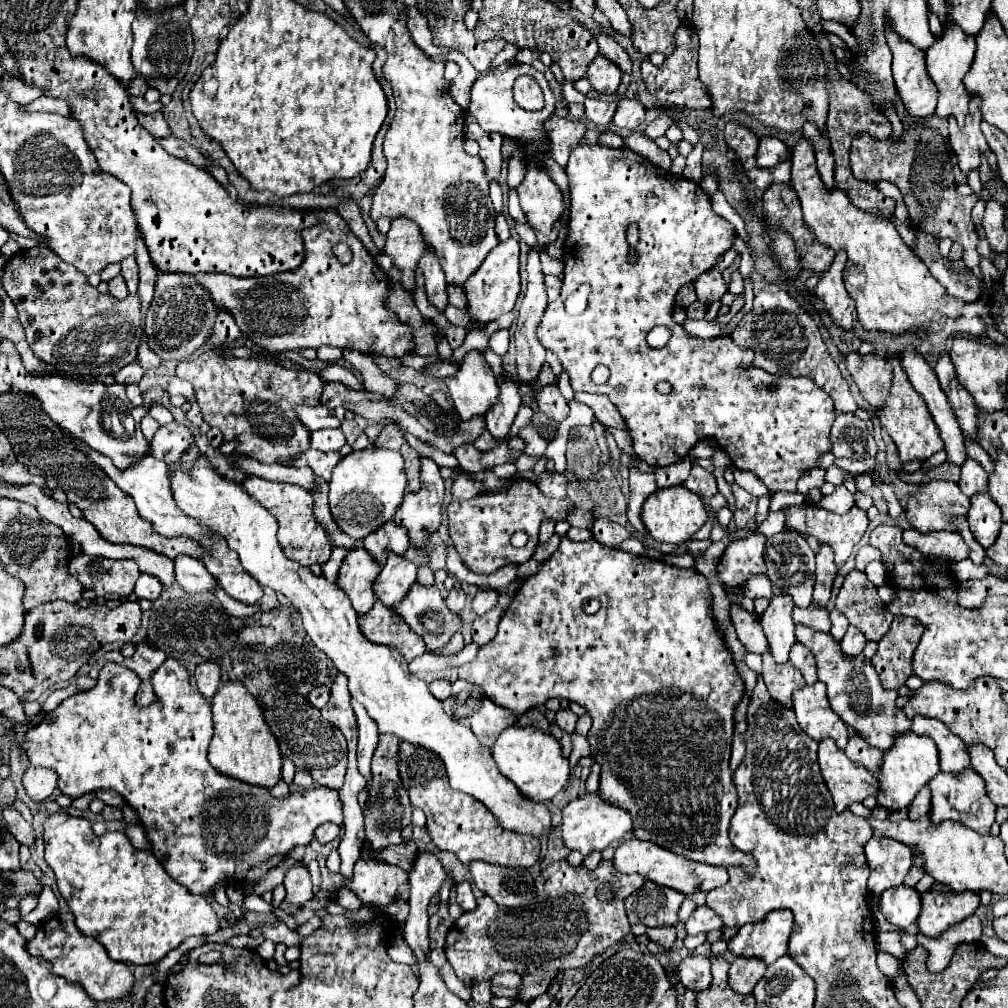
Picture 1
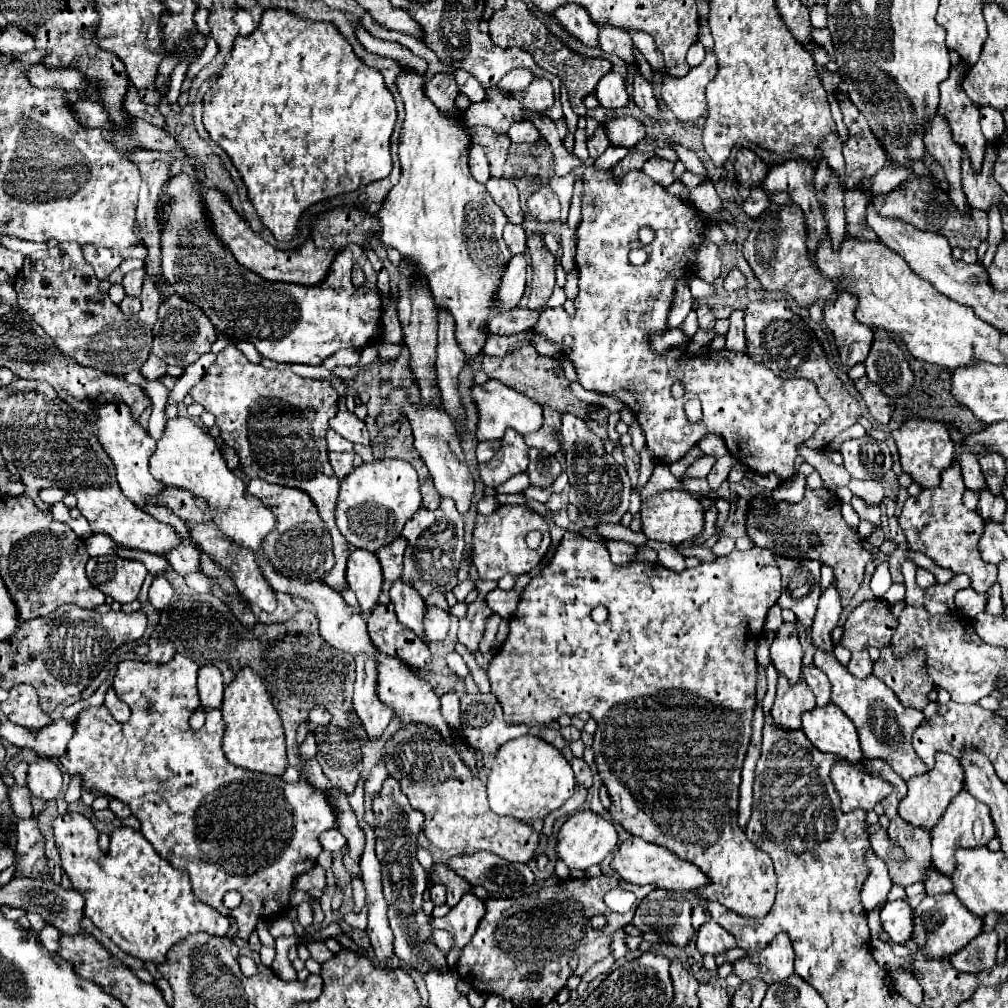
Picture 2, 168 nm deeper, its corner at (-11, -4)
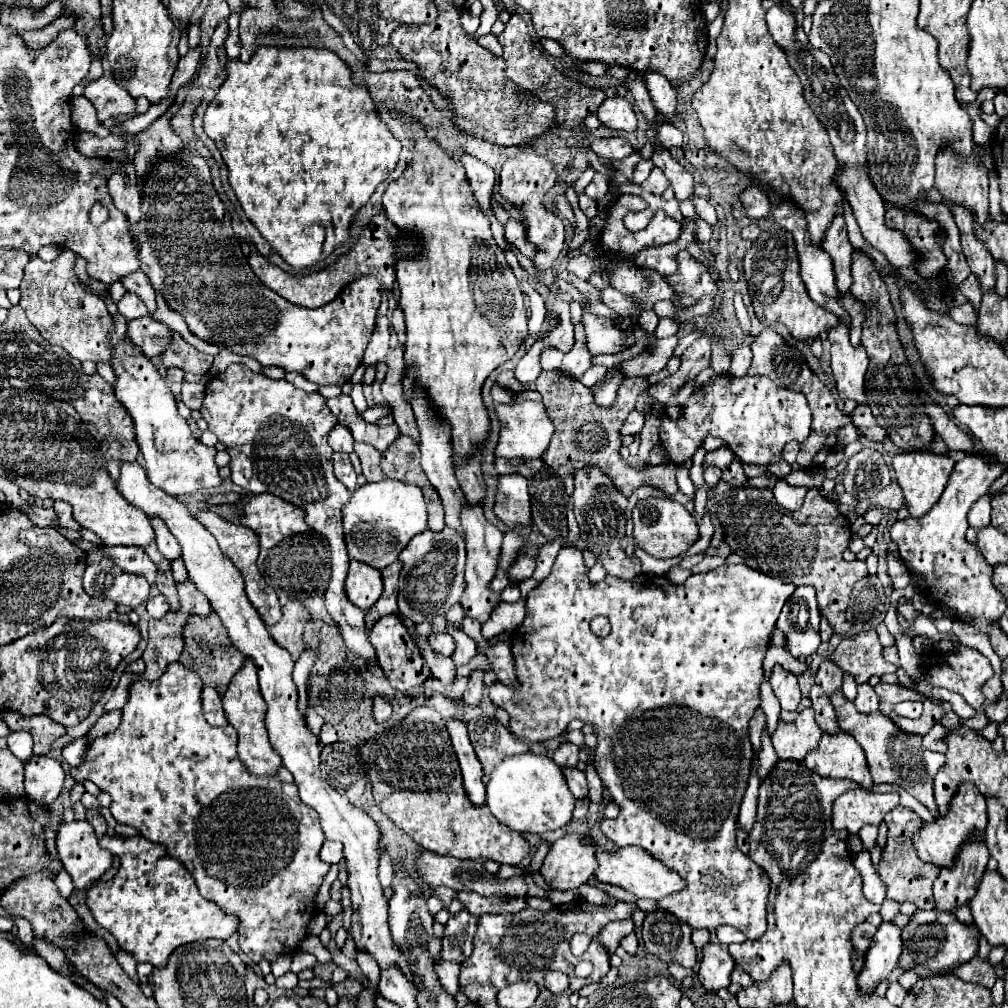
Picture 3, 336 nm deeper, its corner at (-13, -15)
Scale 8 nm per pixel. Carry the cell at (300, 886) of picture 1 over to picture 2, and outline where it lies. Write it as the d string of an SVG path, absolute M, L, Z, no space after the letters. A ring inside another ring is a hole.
M303 902L296 907L296 913L298 913L298 923L302 927L310 927L312 925L312 919L314 919L314 913L312 913L312 905L309 902Z

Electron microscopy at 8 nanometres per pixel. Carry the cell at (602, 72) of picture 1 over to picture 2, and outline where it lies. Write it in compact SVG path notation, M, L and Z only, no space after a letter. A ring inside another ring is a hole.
M610 71L608 75L602 77L594 95L596 95L598 103L606 109L620 109L620 107L626 107L630 101L630 97L626 93L624 77L614 71Z

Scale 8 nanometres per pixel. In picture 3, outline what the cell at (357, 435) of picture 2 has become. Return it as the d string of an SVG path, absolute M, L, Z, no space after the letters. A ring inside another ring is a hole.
M354 444L354 452L362 460L362 474L366 476L368 482L378 482L384 478L380 470L380 452L368 444Z

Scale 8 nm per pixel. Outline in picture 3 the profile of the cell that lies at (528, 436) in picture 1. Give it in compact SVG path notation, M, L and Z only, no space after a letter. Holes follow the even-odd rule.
M520 400L514 404L494 404L498 422L500 422L500 438L494 448L496 456L504 458L540 458L542 452L548 448L550 438L554 434L552 420L546 414L546 408L542 402L534 400Z

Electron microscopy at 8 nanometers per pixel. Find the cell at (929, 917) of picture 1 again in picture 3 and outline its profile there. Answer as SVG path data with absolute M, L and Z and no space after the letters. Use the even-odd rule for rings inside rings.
M918 910L910 924L902 930L904 950L900 956L900 966L918 972L920 978L936 976L940 972L950 972L954 966L968 962L978 952L978 928L976 924L962 924L952 912L940 910Z

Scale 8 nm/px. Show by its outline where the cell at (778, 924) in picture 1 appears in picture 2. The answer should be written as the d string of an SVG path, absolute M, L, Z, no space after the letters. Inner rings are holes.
M786 933L774 937L770 945L766 945L760 953L748 955L734 963L734 975L742 981L762 979L768 985L782 981L794 973L794 949Z

